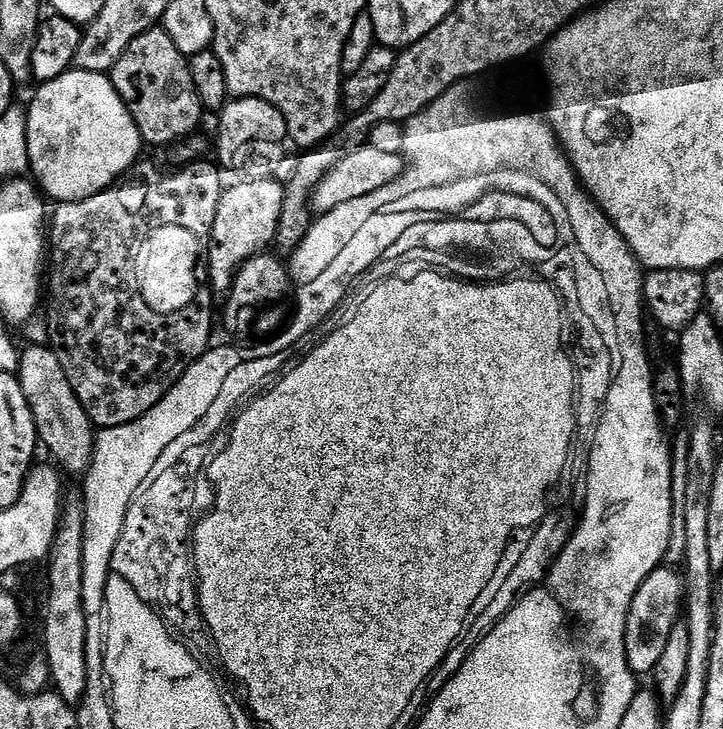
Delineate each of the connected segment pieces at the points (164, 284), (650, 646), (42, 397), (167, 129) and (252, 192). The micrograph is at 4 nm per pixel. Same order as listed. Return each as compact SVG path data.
M165 223L147 237L140 266L140 286L146 302L160 312L177 312L189 307L196 296L196 271L202 268L202 244L191 227Z
M667 566L655 568L632 599L626 622L626 658L632 671L637 674L655 673L674 626L681 623L682 609L686 604L686 584L681 573L677 572L671 572Z
M36 344L33 348L25 347L20 353L18 379L34 414L39 443L43 447L44 444L48 447L49 454L53 456L51 459L65 473L87 473L94 458L98 429L92 423L90 414L82 406L74 386L70 384L70 378L58 354L50 346L44 345L43 348L42 345Z
M162 26L138 34L113 66L110 79L122 102L130 110L140 131L141 141L148 144L176 144L184 140L206 115L192 77L189 57L174 44L174 38Z
M260 176L257 180L244 180L241 184L225 187L218 203L213 228L210 231L212 245L206 248L206 272L212 279L212 288L221 294L232 290L236 281L236 274L241 266L251 256L263 253L264 248L276 239L276 232L280 229L282 206L284 205L283 183L271 180L268 176Z

